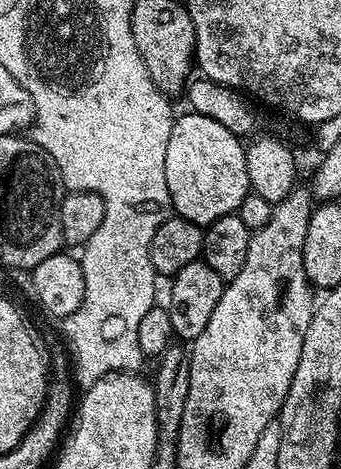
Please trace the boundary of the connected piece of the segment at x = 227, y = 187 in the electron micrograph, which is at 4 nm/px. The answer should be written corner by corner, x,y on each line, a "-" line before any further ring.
185,111
185,116
177,115
172,121
170,142
166,145
166,186
170,190
175,215
190,222
207,226
218,218
233,215
239,209
242,198
249,194
248,175
246,174
246,144
235,136
229,128
222,126
201,112

